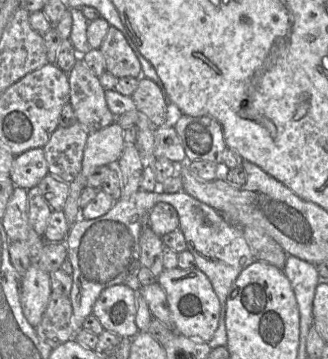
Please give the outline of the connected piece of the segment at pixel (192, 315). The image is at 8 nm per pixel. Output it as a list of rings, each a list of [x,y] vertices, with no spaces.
[[[165,269],[156,281],[164,289],[174,331],[185,337],[208,342],[218,328],[220,301],[208,277],[199,269]]]

